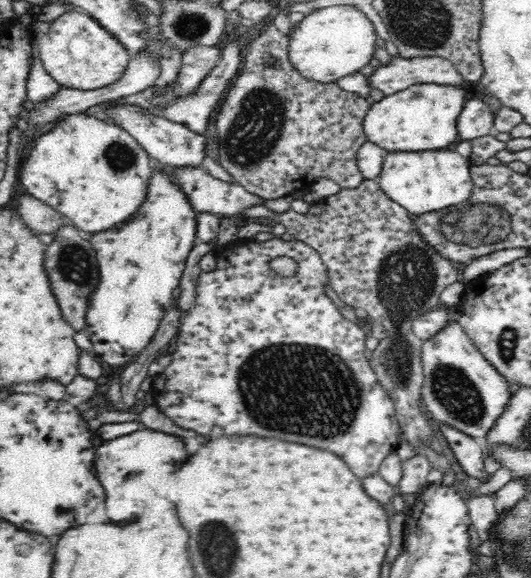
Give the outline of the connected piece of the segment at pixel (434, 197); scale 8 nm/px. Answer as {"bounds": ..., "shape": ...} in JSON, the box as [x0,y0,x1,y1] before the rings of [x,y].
{"bounds":[377,149,473,215],"shape":[[[448,149],[386,153],[377,180],[383,191],[411,215],[435,213],[469,200],[473,192],[470,164],[467,157]]]}

